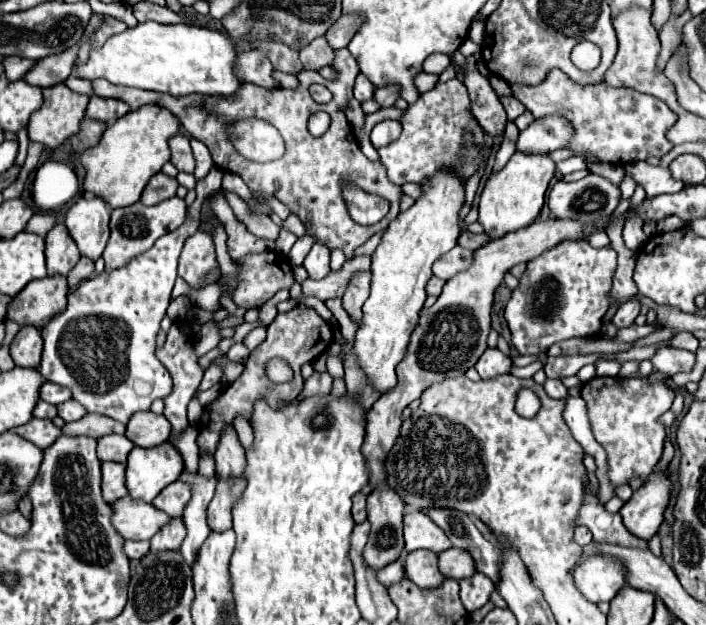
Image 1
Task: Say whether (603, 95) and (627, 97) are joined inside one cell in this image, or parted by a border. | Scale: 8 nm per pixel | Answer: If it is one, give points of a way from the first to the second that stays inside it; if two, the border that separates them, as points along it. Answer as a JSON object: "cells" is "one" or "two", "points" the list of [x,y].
{"cells":"one","points":[[613,95]]}

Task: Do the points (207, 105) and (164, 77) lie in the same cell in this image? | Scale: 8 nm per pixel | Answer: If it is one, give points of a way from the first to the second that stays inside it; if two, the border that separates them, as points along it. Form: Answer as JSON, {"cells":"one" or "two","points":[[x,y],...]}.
{"cells":"two","points":[[89,82],[96,79],[105,79],[111,84],[171,94],[171,96],[176,97],[190,95],[231,96],[244,83]]}

